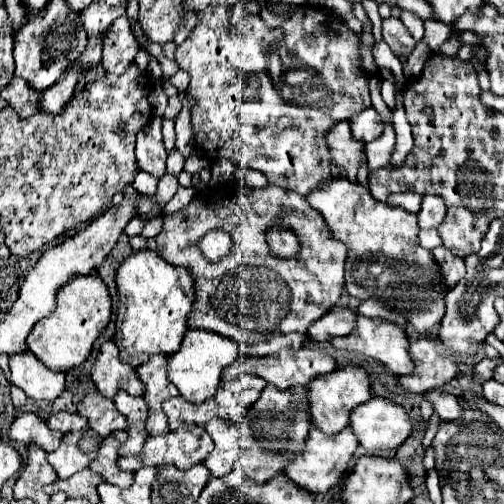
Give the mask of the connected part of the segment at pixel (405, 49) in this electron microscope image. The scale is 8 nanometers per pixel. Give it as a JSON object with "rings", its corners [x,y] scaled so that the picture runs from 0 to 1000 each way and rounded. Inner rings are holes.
{"rings":[[[788,34],[760,38],[760,77],[780,97],[784,109],[812,109],[823,97],[823,77],[812,69],[808,54]]]}

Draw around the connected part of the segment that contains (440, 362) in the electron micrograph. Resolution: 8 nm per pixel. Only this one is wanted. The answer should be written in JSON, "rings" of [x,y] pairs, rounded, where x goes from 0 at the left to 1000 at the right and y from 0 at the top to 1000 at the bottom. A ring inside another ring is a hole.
{"rings":[[[823,669],[812,700],[823,736],[792,748],[792,760],[815,780],[843,780],[879,768],[907,744],[907,712],[899,704],[875,704],[863,669]]]}

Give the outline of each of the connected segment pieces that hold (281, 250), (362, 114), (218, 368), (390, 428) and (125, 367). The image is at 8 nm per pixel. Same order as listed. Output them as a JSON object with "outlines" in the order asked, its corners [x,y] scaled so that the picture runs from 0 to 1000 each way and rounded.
{"outlines":[[[[542,446],[526,466],[530,466],[530,486],[546,510],[573,514],[593,502],[589,466],[581,462],[581,454],[565,454],[562,446]]],[[[728,212],[696,232],[696,264],[704,276],[732,284],[760,264],[760,244],[740,212]]],[[[375,653],[367,661],[367,673],[351,700],[335,712],[335,752],[351,764],[355,780],[383,800],[403,800],[419,792],[435,764],[438,764],[438,740],[442,732],[478,708],[478,685],[466,677],[454,677],[450,669],[431,669],[431,661],[415,661],[403,653]]],[[[740,788],[716,800],[696,819],[696,847],[728,895],[784,891],[819,851],[812,819],[764,788]]],[[[224,673],[208,677],[200,685],[200,696],[192,704],[192,716],[185,724],[185,756],[208,788],[224,792],[236,772],[248,772],[256,784],[284,784],[288,764],[272,748],[272,732],[248,716],[236,712],[236,688]]]]}

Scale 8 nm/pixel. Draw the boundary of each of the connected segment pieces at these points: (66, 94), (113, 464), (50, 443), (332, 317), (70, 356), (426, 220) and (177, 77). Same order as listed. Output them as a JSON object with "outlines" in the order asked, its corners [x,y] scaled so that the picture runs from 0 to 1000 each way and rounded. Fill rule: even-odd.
{"outlines":[[[[129,149],[121,153],[105,173],[97,173],[85,185],[85,200],[81,200],[81,216],[93,224],[121,224],[125,212],[133,208],[133,200],[141,196],[141,188],[149,185],[149,169],[153,169],[153,149]]],[[[232,855],[232,859],[220,859],[216,867],[204,871],[204,883],[196,887],[192,895],[192,907],[188,915],[181,915],[181,931],[188,938],[196,938],[208,954],[248,970],[264,958],[264,938],[248,938],[248,935],[236,935],[232,931],[232,911],[236,911],[236,891],[240,883],[252,875],[252,859],[248,855]]],[[[46,819],[46,823],[38,823],[26,835],[22,851],[18,851],[18,867],[26,875],[54,879],[54,883],[58,879],[73,879],[93,899],[109,895],[113,883],[121,879],[121,871],[125,871],[121,859],[105,859],[105,851],[97,851],[89,843],[89,835],[77,823],[69,823],[69,819]]],[[[661,609],[637,637],[613,649],[613,669],[629,677],[649,677],[669,665],[688,665],[700,657],[700,645],[708,641],[708,621],[692,609]]],[[[192,542],[145,550],[137,562],[129,562],[129,573],[117,573],[109,617],[97,629],[73,637],[69,649],[62,653],[54,669],[58,696],[65,696],[73,712],[97,732],[133,736],[173,716],[173,708],[181,704],[185,677],[212,649],[216,633],[220,633],[220,585],[204,554]]],[[[839,387],[839,403],[835,403],[835,419],[831,419],[831,442],[835,454],[855,454],[855,450],[871,450],[875,438],[883,435],[883,399],[879,391],[867,387]]],[[[355,135],[353,141],[347,145],[347,149],[335,157],[335,161],[345,171],[351,173],[355,183],[363,183],[373,175],[377,151],[369,141]]]]}

